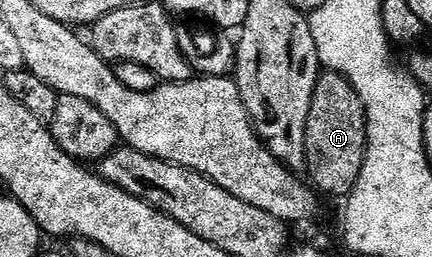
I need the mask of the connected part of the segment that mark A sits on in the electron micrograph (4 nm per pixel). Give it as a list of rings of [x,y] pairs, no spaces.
[[[332,72],[322,73],[311,96],[311,112],[307,116],[305,133],[305,164],[316,184],[333,196],[348,197],[358,180],[365,159],[365,109],[348,78]]]

